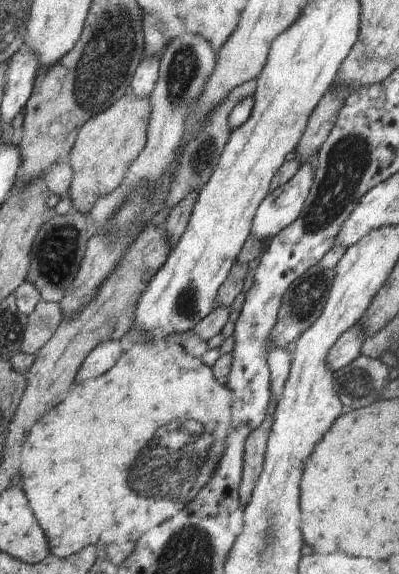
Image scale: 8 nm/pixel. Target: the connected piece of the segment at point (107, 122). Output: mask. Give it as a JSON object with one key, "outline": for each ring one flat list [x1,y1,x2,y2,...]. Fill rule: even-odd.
{"outline":[[130,92,80,127,67,157,72,169,72,182,68,191,73,200,72,211,86,215,98,197,106,196,120,186,128,172,127,168,145,147,151,110,149,96,139,97]]}

